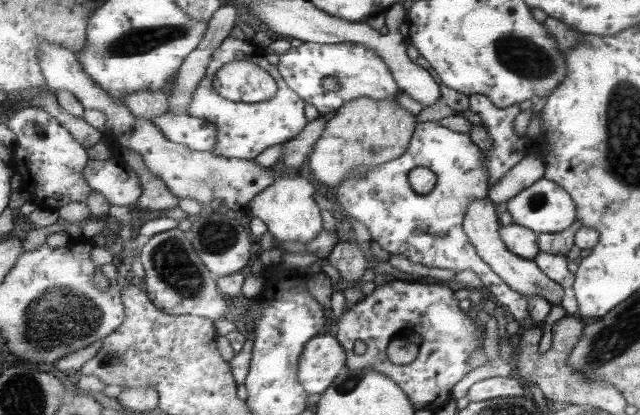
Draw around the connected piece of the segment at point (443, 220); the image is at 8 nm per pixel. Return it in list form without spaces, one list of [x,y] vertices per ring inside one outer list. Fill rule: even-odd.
[[[421,122],[411,139],[410,148],[405,155],[377,167],[363,167],[358,174],[348,178],[336,191],[336,198],[340,206],[348,212],[353,219],[363,223],[372,235],[372,241],[377,242],[389,254],[403,254],[409,260],[424,264],[427,268],[444,268],[455,273],[469,270],[476,273],[484,284],[485,291],[490,291],[498,299],[499,305],[504,305],[514,320],[527,325],[530,318],[530,299],[520,292],[513,290],[487,263],[479,256],[475,245],[466,234],[464,221],[466,220],[469,205],[475,200],[490,196],[489,175],[485,165],[485,152],[478,144],[471,140],[470,134],[461,134],[441,126],[439,122]],[[419,167],[433,170],[438,181],[433,192],[417,194],[411,186],[409,173]]]

